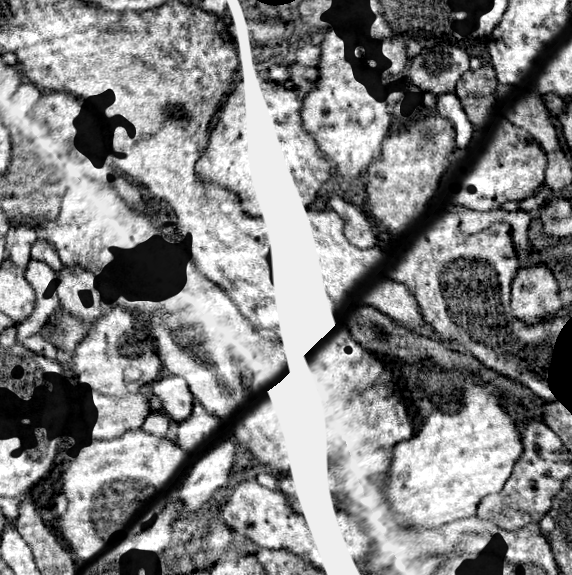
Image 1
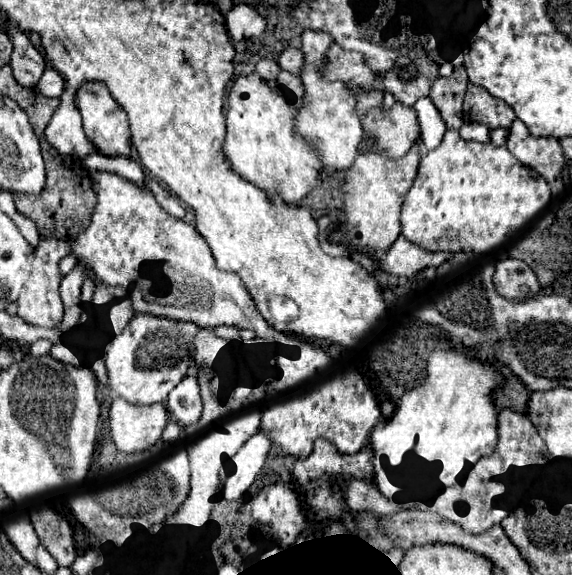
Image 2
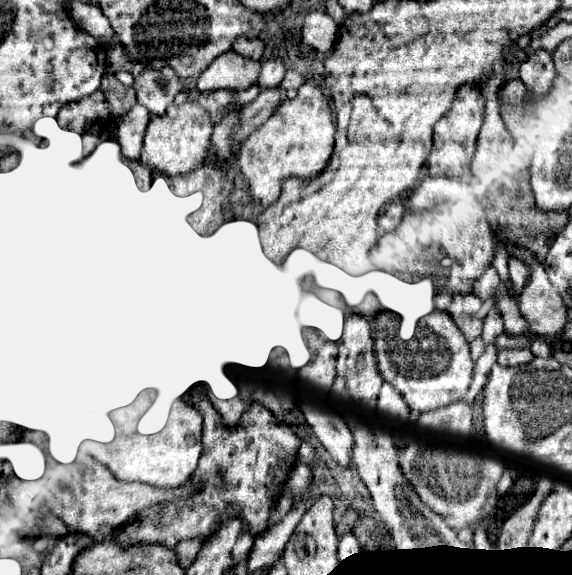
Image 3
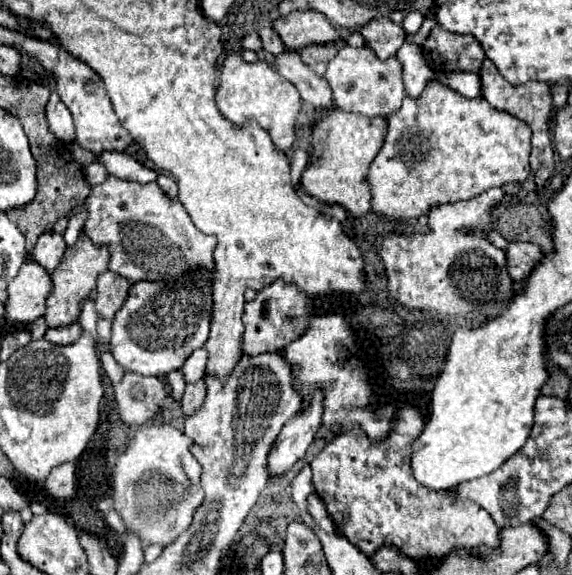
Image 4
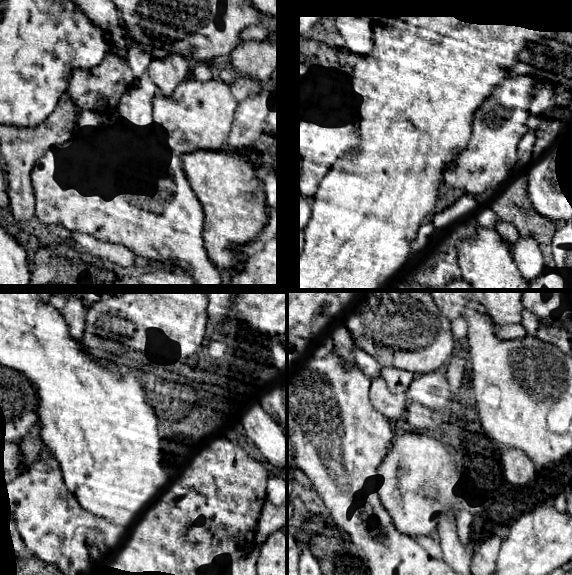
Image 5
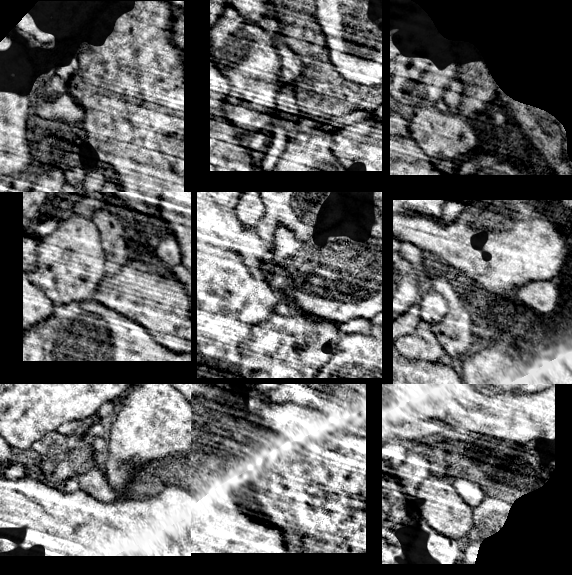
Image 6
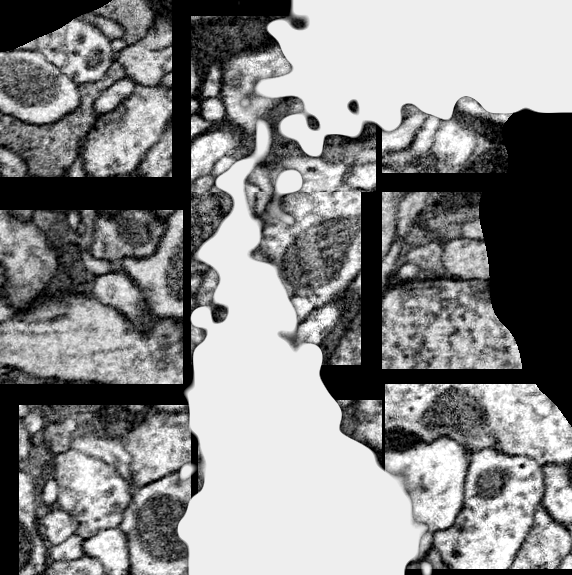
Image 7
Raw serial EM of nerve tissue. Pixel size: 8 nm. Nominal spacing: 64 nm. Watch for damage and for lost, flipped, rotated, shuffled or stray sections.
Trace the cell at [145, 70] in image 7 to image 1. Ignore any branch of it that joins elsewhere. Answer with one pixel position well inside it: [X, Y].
[11, 295]

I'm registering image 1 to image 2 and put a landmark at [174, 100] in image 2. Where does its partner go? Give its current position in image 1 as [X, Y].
[169, 110]

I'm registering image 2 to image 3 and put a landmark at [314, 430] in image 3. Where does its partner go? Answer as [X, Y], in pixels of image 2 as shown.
[267, 458]

